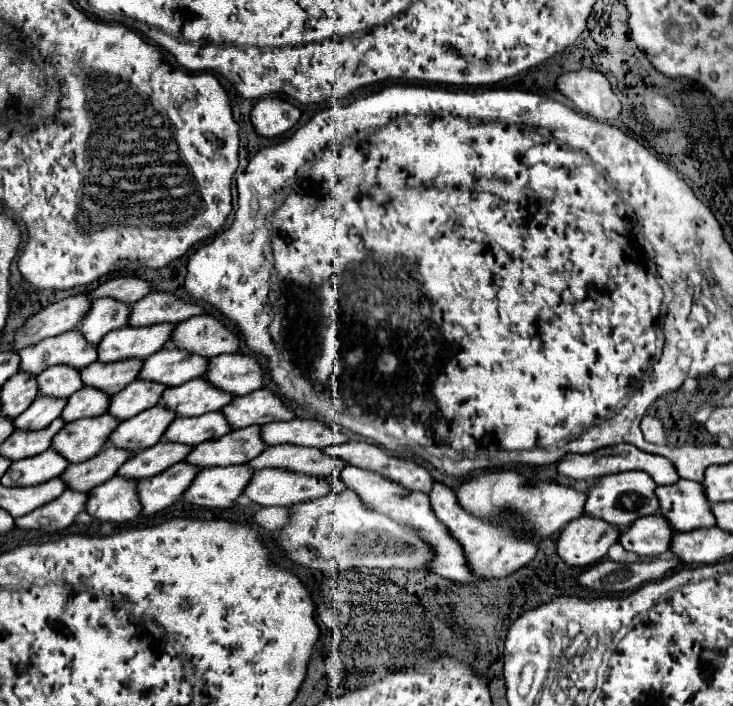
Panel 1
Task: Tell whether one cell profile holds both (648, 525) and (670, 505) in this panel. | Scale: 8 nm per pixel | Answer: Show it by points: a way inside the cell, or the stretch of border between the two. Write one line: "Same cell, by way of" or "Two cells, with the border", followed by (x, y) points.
Two cells, with the border (657, 514), (659, 516), (662, 516), (670, 524), (670, 527), (672, 528), (672, 531), (674, 533)

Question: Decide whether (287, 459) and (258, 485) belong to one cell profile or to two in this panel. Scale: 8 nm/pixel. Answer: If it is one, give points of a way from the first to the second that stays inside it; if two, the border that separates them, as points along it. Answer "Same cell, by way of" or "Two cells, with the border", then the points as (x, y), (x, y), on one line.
Two cells, with the border (254, 471), (264, 470), (265, 468), (276, 468), (281, 469), (282, 471), (294, 472), (297, 474), (302, 474), (305, 476), (315, 478), (329, 477)

